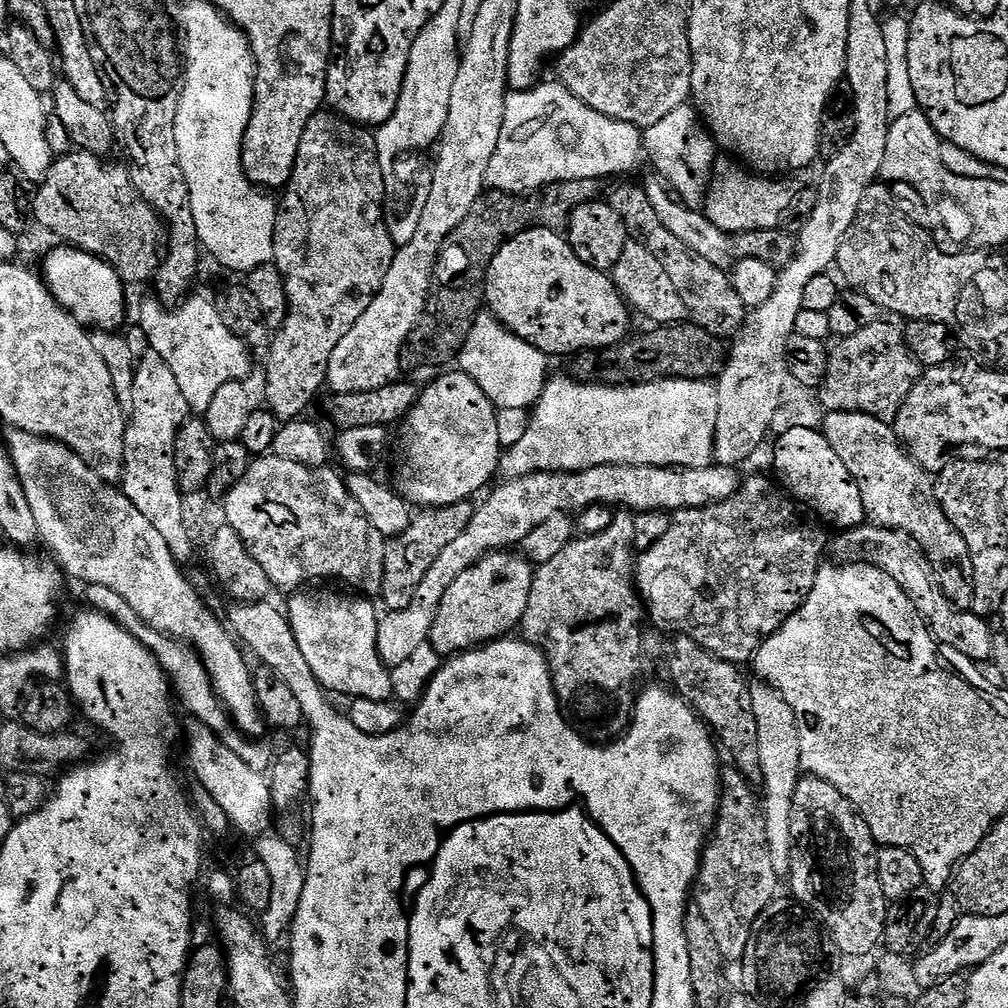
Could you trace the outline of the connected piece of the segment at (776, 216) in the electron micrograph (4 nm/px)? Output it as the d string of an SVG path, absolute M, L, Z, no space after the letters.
M720 154L712 164L712 181L708 184L702 211L710 218L710 222L714 222L714 226L718 226L718 230L729 234L780 228L780 219L793 211L796 196L802 191L802 184L796 180L799 179L769 178L757 174L739 159Z

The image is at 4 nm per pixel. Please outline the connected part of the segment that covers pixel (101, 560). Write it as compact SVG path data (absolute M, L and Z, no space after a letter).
M12 430L9 433L6 449L12 456L14 470L26 494L26 502L30 502L30 514L34 514L39 539L42 544L44 540L45 546L49 548L47 551L61 569L71 579L72 576L76 580L84 579L85 585L97 584L107 586L110 590L118 590L118 594L122 594L122 598L130 602L134 614L138 614L138 618L142 618L142 622L146 622L154 631L162 632L169 638L183 638L187 641L200 655L210 682L224 707L228 709L232 723L249 738L257 738L256 736L266 732L266 721L260 715L260 703L252 681L254 672L251 667L248 669L248 664L244 661L245 649L226 627L225 621L204 603L204 598L196 592L189 573L184 573L185 569L175 560L170 546L158 534L146 514L142 514L142 510L138 510L138 506L134 506L132 499L119 487L103 480L82 457L74 454L74 450L66 445L29 432Z

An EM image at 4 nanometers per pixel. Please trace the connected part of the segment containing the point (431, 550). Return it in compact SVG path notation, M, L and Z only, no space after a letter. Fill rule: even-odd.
M459 500L456 504L447 504L441 508L425 508L413 515L410 526L402 530L402 534L391 537L386 543L386 562L384 563L384 581L379 599L384 600L387 611L402 610L402 606L410 606L410 598L414 598L414 590L418 590L418 582L426 578L426 570L434 566L434 558L466 530L474 508L468 500Z

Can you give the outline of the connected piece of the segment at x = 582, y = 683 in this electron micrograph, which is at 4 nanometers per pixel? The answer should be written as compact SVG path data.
M617 511L612 524L606 526L602 534L577 535L554 558L550 558L550 562L539 565L532 573L530 602L526 602L526 614L519 627L523 639L543 652L548 660L554 690L564 715L588 738L608 738L623 733L636 707L642 601L634 579L635 519L637 517L631 511Z

